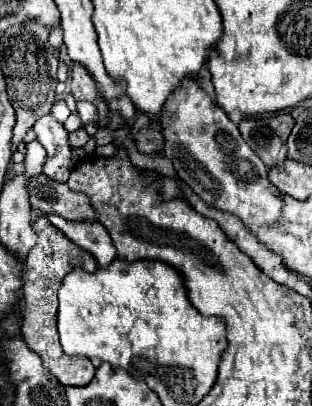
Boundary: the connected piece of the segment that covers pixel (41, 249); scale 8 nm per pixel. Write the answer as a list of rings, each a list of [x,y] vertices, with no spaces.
[[[40,217],[34,223],[34,231],[38,235],[36,247],[32,247],[32,253],[26,257],[26,269],[24,269],[24,317],[22,317],[22,337],[26,345],[36,351],[42,357],[44,367],[64,385],[64,387],[82,387],[86,385],[96,369],[94,365],[80,365],[78,359],[82,357],[70,357],[62,351],[58,343],[58,329],[56,329],[56,311],[58,311],[58,301],[56,301],[56,291],[60,289],[60,283],[66,273],[70,273],[74,267],[82,267],[86,271],[98,269],[96,259],[76,247],[64,233],[60,233],[52,223],[48,223],[46,217]]]

